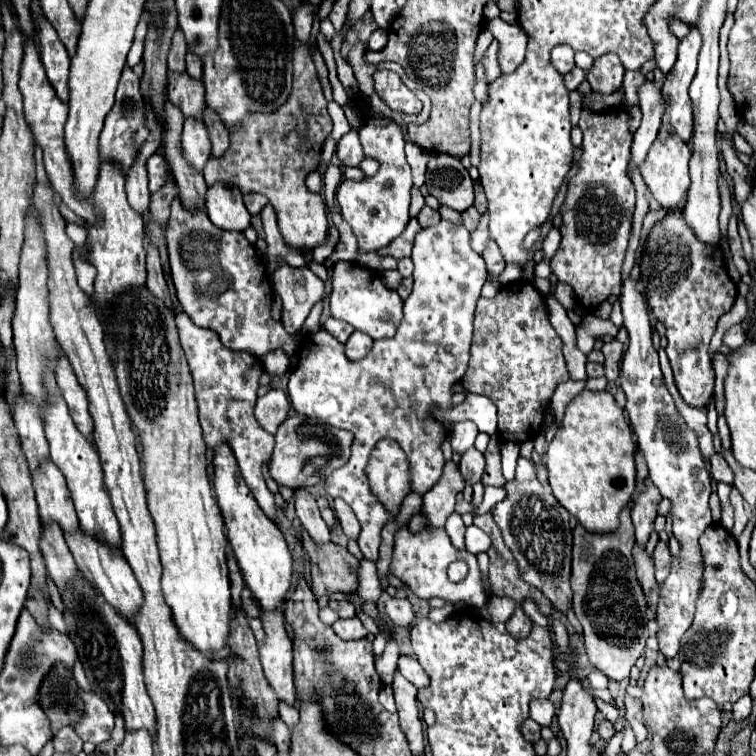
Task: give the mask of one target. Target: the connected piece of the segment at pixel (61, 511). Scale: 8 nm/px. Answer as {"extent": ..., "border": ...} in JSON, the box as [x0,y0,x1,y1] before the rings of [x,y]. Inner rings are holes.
{"extent":[31,459,79,531],"border":[[[45,459],[33,469],[31,479],[33,479],[41,521],[43,523],[55,521],[61,525],[63,531],[73,531],[79,521],[75,515],[75,507],[65,477],[59,471],[59,467],[55,467],[51,459]]]}

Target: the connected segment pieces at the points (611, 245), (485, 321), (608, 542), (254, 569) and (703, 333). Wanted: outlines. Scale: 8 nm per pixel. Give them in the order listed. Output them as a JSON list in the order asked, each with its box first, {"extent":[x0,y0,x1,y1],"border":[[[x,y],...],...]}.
[{"extent":[551,107,635,309],"border":[[[621,107],[601,113],[581,111],[579,129],[583,131],[583,155],[579,171],[567,183],[567,195],[561,207],[561,245],[551,259],[551,271],[575,291],[579,303],[597,309],[609,295],[621,291],[621,265],[629,241],[631,219],[635,211],[635,187],[627,163],[631,149],[629,115]]]},{"extent":[461,281,569,441],"border":[[[529,281],[503,285],[493,299],[479,299],[471,359],[461,385],[469,393],[489,397],[497,407],[501,441],[533,439],[545,421],[549,401],[559,383],[569,381],[561,339],[547,319],[543,295]]]},{"extent":[573,503,647,681],"border":[[[631,503],[621,511],[621,525],[611,533],[591,533],[583,525],[573,529],[573,611],[583,625],[585,653],[595,669],[609,679],[623,681],[643,655],[647,629],[647,605],[635,577],[631,549],[635,545]]]},{"extent":[211,443,293,611],"border":[[[221,443],[213,449],[211,467],[213,467],[213,491],[215,491],[215,499],[219,503],[223,521],[225,521],[231,553],[235,555],[239,569],[243,573],[243,579],[245,579],[247,587],[251,589],[253,597],[257,599],[257,603],[263,609],[273,611],[283,605],[283,599],[291,587],[293,563],[291,563],[287,543],[285,543],[281,531],[277,529],[277,525],[255,503],[255,497],[249,491],[249,487],[239,471],[239,465],[233,457],[233,451],[227,443]]]},{"extent":[639,209,737,407],"border":[[[683,209],[669,211],[657,221],[645,241],[639,259],[641,275],[645,275],[643,295],[657,321],[665,325],[667,355],[673,367],[675,385],[691,407],[705,407],[713,395],[715,375],[709,361],[709,341],[717,329],[721,315],[729,313],[737,299],[737,285],[731,281],[723,249],[697,239],[683,219]]]}]

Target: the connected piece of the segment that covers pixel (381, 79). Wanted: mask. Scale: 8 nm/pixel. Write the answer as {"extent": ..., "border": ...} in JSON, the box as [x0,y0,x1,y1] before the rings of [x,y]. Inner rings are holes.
{"extent":[373,71,422,115],"border":[[[375,71],[373,73],[375,93],[387,107],[399,113],[413,113],[417,115],[422,110],[422,102],[413,91],[409,91],[397,73],[393,71]]]}

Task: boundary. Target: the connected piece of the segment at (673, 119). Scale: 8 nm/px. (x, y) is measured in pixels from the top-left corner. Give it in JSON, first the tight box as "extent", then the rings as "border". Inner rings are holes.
{"extent":[661,27,701,143],"border":[[[695,27],[679,43],[679,57],[663,83],[663,95],[667,99],[667,111],[663,115],[661,133],[675,133],[685,143],[693,135],[693,109],[689,99],[689,85],[697,69],[697,53],[701,47],[701,35]]]}

